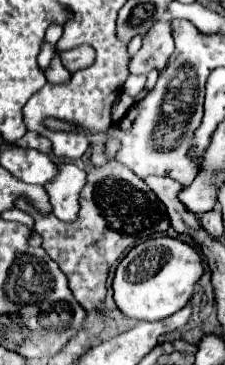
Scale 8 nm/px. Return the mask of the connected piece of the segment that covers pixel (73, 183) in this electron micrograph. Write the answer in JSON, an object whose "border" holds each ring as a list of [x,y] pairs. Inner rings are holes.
{"border":[[[57,163],[57,175],[45,185],[53,213],[61,221],[75,221],[79,191],[85,185],[85,171],[75,163]]]}

